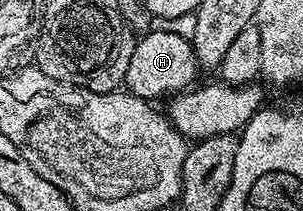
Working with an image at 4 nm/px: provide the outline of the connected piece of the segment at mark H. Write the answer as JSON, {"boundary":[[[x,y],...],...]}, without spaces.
{"boundary":[[[155,28],[136,41],[133,56],[129,60],[129,72],[125,72],[123,81],[126,93],[156,100],[155,98],[166,99],[168,96],[181,94],[184,90],[194,87],[198,74],[201,74],[201,67],[199,58],[191,47],[190,37],[183,35],[182,38],[175,30]]]}

